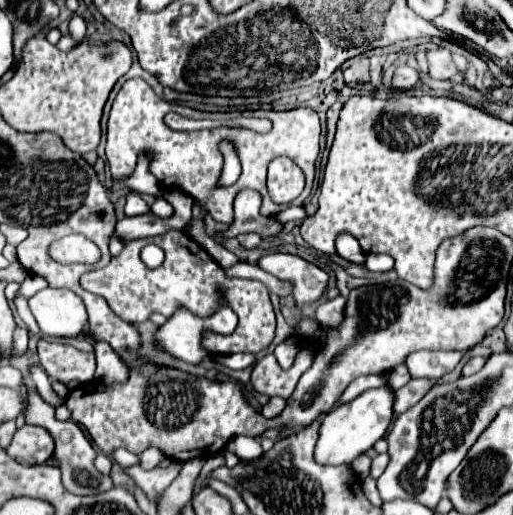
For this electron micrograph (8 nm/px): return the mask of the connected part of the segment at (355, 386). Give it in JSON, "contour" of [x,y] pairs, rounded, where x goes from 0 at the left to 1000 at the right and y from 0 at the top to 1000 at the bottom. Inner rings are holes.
{"contour":[[[702,730],[686,740],[663,773],[663,784],[667,781],[682,781],[690,777],[694,769],[717,761],[721,753],[739,753],[754,746],[754,740],[743,730]]]}

